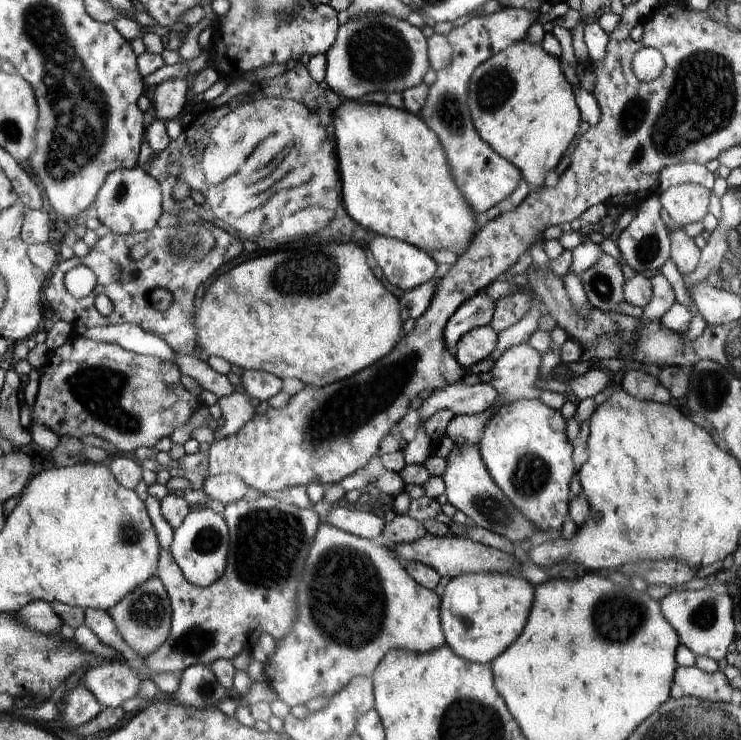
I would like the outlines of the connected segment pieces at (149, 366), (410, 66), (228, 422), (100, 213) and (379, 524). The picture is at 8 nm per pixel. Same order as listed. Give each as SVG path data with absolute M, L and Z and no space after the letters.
M78 336L68 338L66 344L50 352L40 372L39 389L31 410L31 423L50 428L59 438L68 434L80 439L86 434L94 434L115 446L117 452L126 454L134 454L140 447L154 449L159 440L169 437L176 428L188 422L201 402L199 397L191 394L180 383L182 373L174 363L152 355L139 355L117 344Z
M363 13L357 17L350 16L348 23L339 26L336 42L326 53L325 81L328 84L328 89L343 100L356 101L361 96L375 92L402 94L406 89L411 89L422 83L424 74L430 70L427 50L427 37L420 29L410 25L408 21L370 13Z
M234 391L228 396L217 400L221 408L221 416L224 418L224 426L215 433L212 443L217 442L225 436L237 433L255 413L255 408L250 403L246 394Z
M145 168L118 169L110 173L95 198L97 219L119 235L148 232L162 216L160 183Z
M338 504L333 507L331 512L320 516L322 522L326 521L350 534L365 539L376 538L379 534L383 534L383 527L385 526L384 518L374 514L372 510L350 510Z

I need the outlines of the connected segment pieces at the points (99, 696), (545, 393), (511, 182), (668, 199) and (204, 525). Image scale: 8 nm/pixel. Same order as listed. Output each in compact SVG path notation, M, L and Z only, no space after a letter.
M108 660L88 668L79 684L86 687L104 708L116 708L137 695L142 681L143 678L132 672L126 662Z
M526 343L512 345L510 348L505 349L504 354L498 360L495 360L494 367L490 370L494 375L494 381L491 385L497 390L499 406L496 409L491 408L489 414L495 415L497 410L504 405L509 405L522 399L540 399L548 407L561 410L569 397L552 390L541 390L535 385L536 380L540 378L540 364L542 364L542 354Z
M504 6L491 16L476 15L466 24L454 27L445 36L453 48L451 63L442 71L437 71L436 81L429 86L428 96L418 114L440 139L455 181L462 182L468 174L468 184L457 185L477 216L508 198L523 176L517 166L502 158L478 136L467 108L469 78L479 64L511 44L522 41L528 28L543 17L544 11L530 12Z
M696 183L669 186L660 193L661 205L668 212L674 225L680 228L700 222L709 213L708 204L712 190Z
M214 505L192 509L174 530L169 551L191 585L202 588L214 584L224 574L229 555L229 528L225 518L218 515Z

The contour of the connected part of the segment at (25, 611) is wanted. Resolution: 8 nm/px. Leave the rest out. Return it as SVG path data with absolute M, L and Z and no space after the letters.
M30 601L16 612L19 622L38 632L52 635L64 625L52 605L44 601Z

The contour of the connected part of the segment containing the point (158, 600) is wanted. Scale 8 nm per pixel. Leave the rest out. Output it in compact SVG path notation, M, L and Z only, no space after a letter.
M157 575L125 594L117 605L111 606L107 611L124 642L140 656L150 654L168 638L172 618L171 602Z

